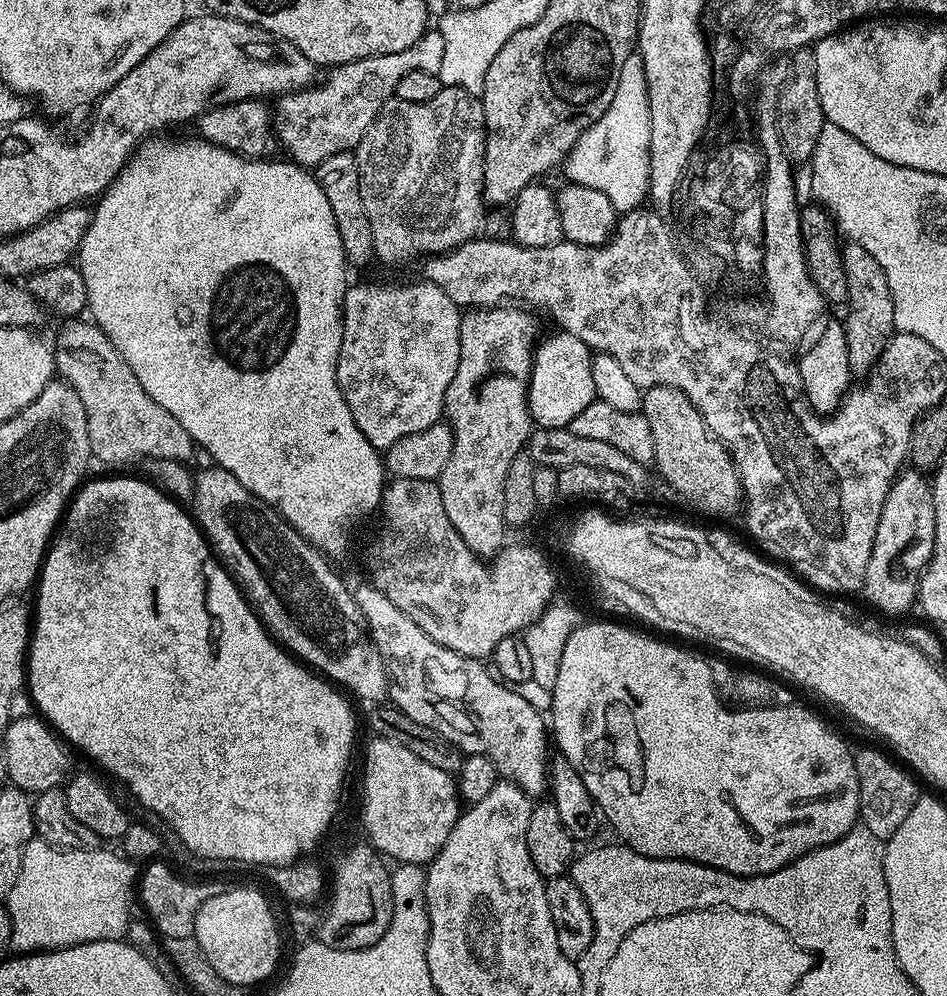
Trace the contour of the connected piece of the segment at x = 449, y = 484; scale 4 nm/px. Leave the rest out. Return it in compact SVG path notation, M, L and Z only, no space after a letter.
M524 306L478 308L469 311L460 322L458 370L454 370L454 380L450 382L450 390L446 390L446 398L444 399L444 416L446 417L446 423L452 427L452 453L438 481L440 493L442 494L442 506L446 506L446 518L450 522L450 526L454 526L454 530L458 532L462 538L462 542L466 542L466 546L470 551L472 551L475 556L481 558L491 558L495 556L501 548L505 547L506 539L504 540L504 532L506 533L506 525L504 515L502 514L502 494L506 486L506 473L510 470L510 462L514 462L514 458L525 451L528 438L534 431L532 415L528 409L527 379L532 375L532 358L536 351L538 335L536 336L536 320L531 315L535 316Z

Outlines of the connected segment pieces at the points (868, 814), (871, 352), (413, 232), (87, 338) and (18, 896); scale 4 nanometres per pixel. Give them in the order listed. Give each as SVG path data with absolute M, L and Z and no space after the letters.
M864 748L861 752L857 751L854 759L860 787L859 823L870 834L886 842L894 834L894 830L902 826L906 814L910 814L910 810L916 804L918 791L916 792L915 782L917 781L899 763L896 765L886 753L879 752L876 748Z
M851 242L840 249L842 270L846 270L846 290L848 299L848 317L843 317L846 350L850 366L857 377L863 378L872 371L878 362L882 350L888 345L888 339L896 332L894 326L894 298L890 294L890 282L886 282L886 273L878 261L865 250Z
M441 87L438 94L434 94L434 98L430 98L430 102L402 102L395 98L388 101L387 104L381 108L376 120L368 127L366 134L362 138L360 145L354 150L356 161L358 162L358 174L360 175L360 189L362 190L362 202L366 206L366 218L370 218L370 230L374 234L374 256L377 261L385 260L388 264L404 264L407 260L419 261L421 258L430 256L439 256L443 253L449 252L451 248L456 248L460 244L466 243L473 239L481 231L482 221L486 213L486 201L484 199L484 151L486 150L486 132L484 130L484 105L473 93L462 90L461 88L446 88Z
M72 318L65 323L68 325L56 336L54 359L59 379L65 380L82 398L82 406L86 406L92 456L104 464L128 464L131 460L191 461L194 445L190 434L178 426L178 418L166 414L142 390L142 382L134 378L134 370L118 354L110 338L95 323L85 320Z
M39 838L28 843L22 854L22 870L18 870L18 882L14 882L14 890L10 890L6 901L12 923L11 947L17 953L55 952L57 948L72 948L75 944L89 944L95 940L125 939L132 900L134 904L138 868L123 855L115 856L112 852L104 851L70 852L50 846Z

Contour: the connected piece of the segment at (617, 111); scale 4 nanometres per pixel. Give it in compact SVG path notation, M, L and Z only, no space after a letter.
M638 52L628 55L619 74L614 101L598 122L592 123L571 148L562 172L574 184L590 186L614 202L617 214L633 212L648 200L650 110L645 67Z

